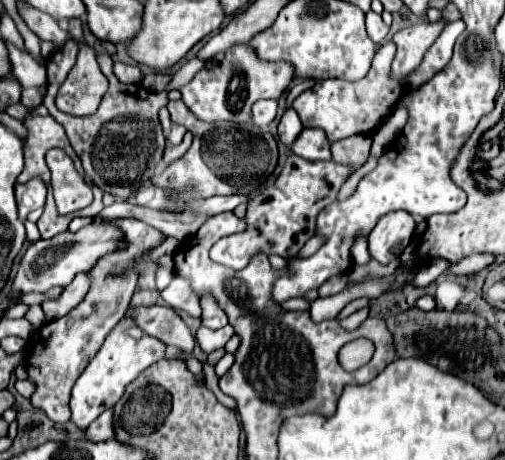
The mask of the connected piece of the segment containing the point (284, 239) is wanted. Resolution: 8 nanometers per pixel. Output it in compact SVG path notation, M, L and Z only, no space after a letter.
M290 155L284 171L278 175L276 183L266 187L258 197L248 203L246 223L248 229L244 233L236 233L220 239L210 257L234 269L244 269L254 253L266 255L282 255L284 259L296 257L296 253L304 247L304 243L316 235L316 217L318 213L336 201L338 189L350 177L350 167L338 165L334 161L308 161L298 155Z

